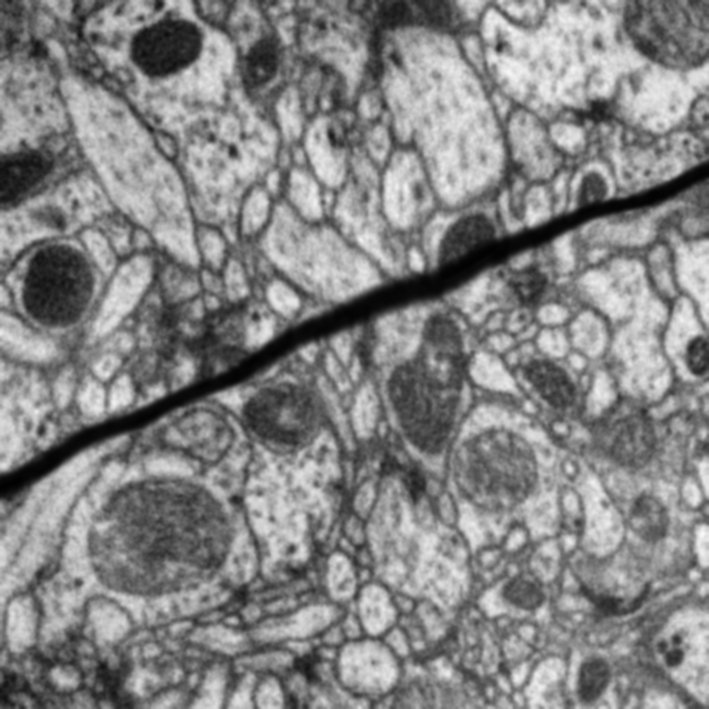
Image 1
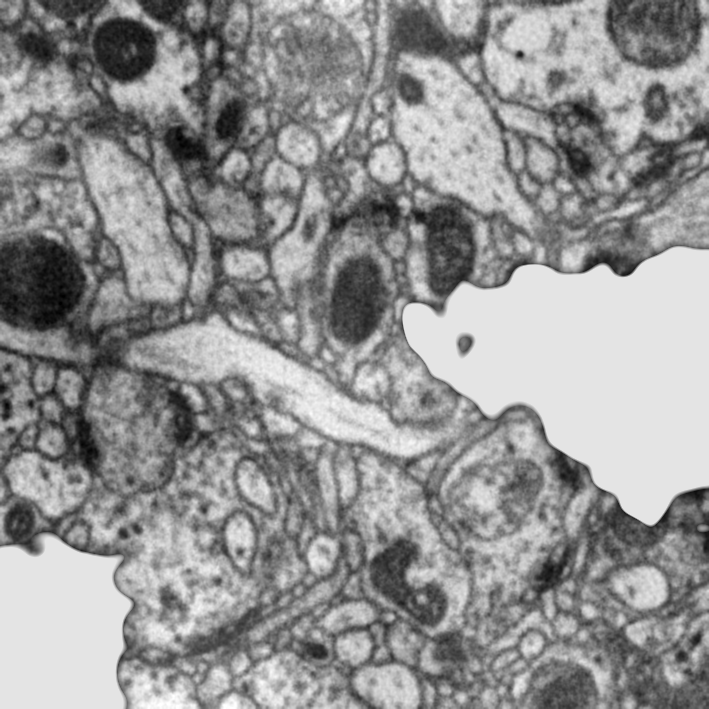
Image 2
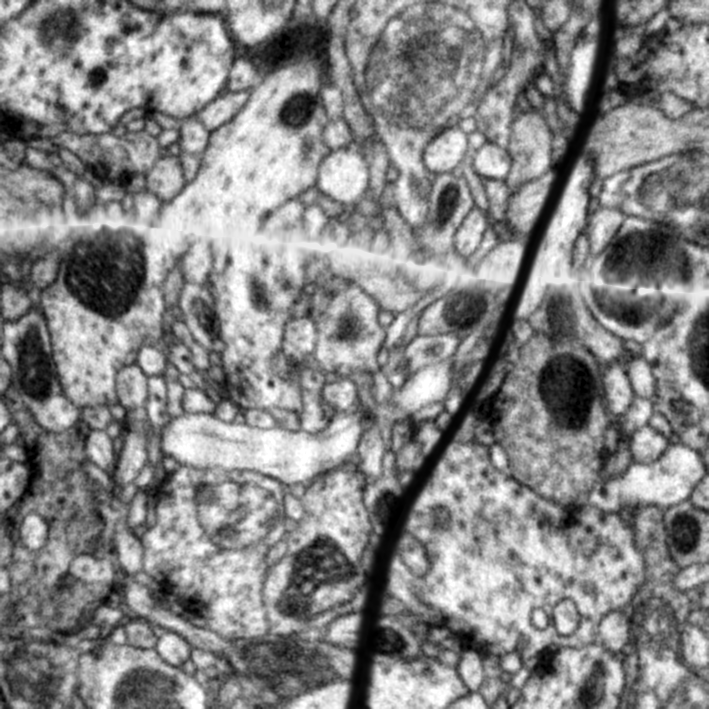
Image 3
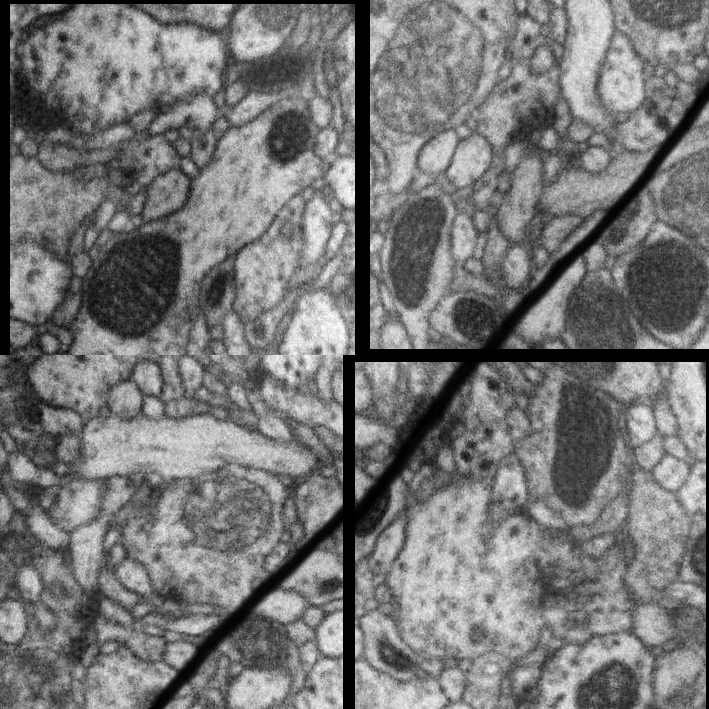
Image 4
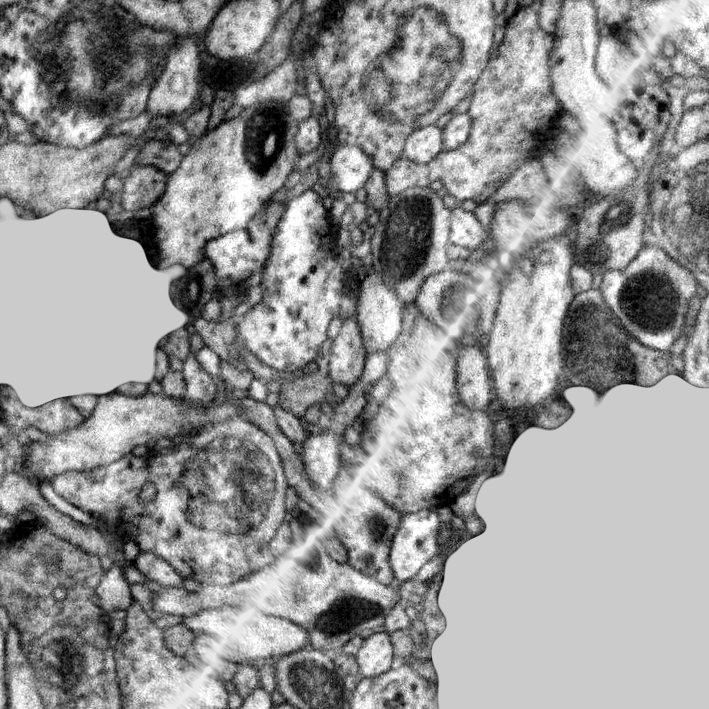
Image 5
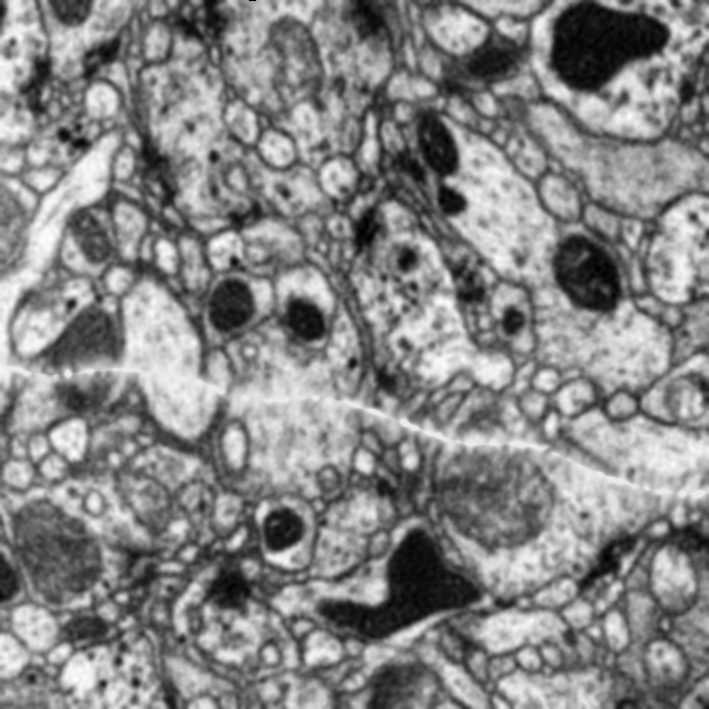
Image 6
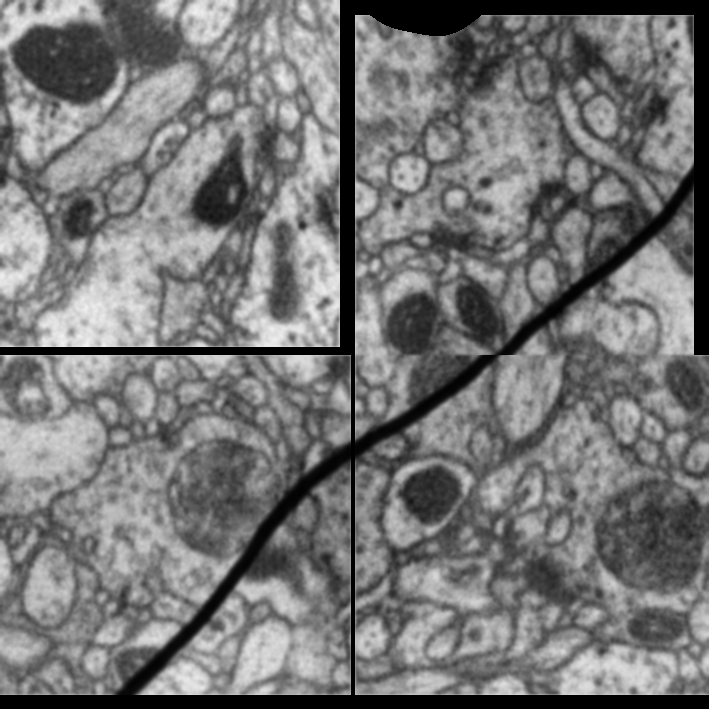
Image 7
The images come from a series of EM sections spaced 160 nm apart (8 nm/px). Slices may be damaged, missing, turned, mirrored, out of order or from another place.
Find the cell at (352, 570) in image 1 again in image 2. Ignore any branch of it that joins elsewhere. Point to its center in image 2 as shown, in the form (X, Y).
(324, 553)

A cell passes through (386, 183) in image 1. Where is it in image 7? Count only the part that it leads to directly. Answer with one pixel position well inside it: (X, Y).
(359, 198)

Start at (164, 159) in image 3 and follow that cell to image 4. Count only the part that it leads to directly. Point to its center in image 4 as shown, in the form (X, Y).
(167, 194)

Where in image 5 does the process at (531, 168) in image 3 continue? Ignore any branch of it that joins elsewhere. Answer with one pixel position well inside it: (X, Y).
(506, 221)

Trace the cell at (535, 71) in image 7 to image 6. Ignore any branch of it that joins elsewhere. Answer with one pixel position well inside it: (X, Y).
(157, 45)

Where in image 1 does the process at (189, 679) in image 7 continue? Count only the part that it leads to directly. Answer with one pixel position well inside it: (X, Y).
(545, 693)

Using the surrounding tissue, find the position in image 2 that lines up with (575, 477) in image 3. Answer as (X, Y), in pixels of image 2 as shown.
(110, 483)

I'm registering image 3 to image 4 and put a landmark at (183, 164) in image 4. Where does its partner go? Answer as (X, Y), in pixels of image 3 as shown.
(174, 159)

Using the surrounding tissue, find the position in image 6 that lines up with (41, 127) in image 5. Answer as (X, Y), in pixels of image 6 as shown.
(658, 117)

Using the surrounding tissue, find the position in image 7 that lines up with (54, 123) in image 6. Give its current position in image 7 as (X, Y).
(641, 130)

